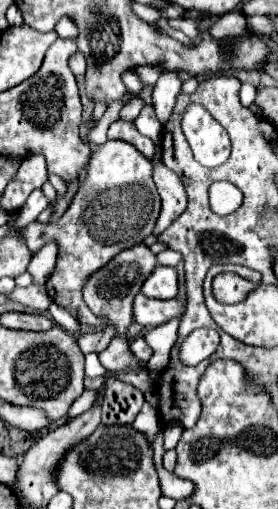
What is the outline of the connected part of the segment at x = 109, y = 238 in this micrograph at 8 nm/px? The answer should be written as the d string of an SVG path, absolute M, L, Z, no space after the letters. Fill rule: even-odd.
M108 140L104 144L90 144L90 162L86 176L72 198L68 210L54 224L28 224L22 234L30 252L38 252L42 244L56 240L60 256L46 288L50 298L64 306L80 324L102 326L104 320L94 316L82 300L84 280L108 264L116 252L140 244L156 224L160 212L160 198L152 182L152 162L124 140Z

